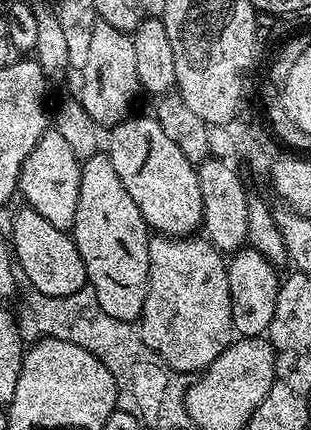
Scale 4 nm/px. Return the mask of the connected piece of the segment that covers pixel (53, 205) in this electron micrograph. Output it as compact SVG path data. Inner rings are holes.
M54 129L45 131L44 136L30 149L30 157L20 170L20 185L18 195L27 206L46 217L54 229L71 232L74 217L78 213L78 187L80 185L80 165L82 160L74 157L69 143L64 140L62 133Z

